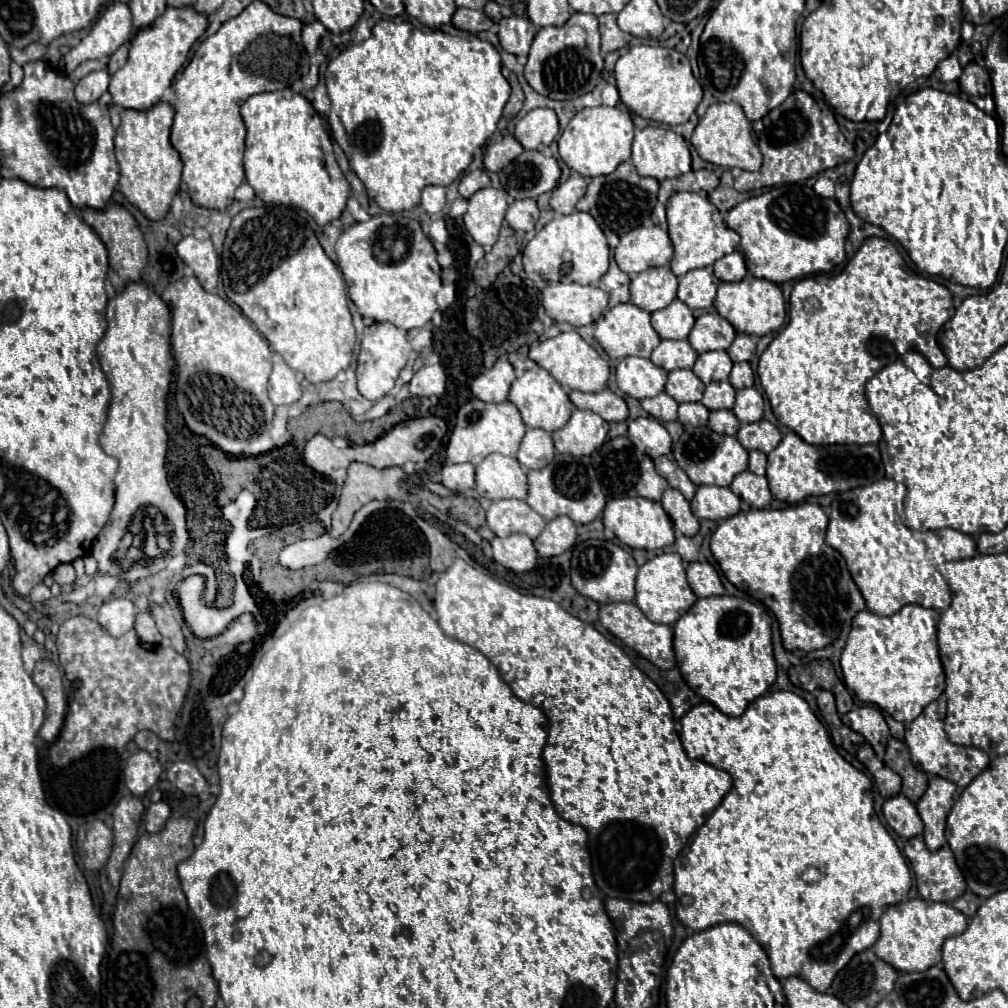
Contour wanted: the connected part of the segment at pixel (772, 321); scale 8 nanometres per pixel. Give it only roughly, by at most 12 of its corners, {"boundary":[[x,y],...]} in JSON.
{"boundary":[[748,274],[720,282],[714,308],[736,332],[786,320],[780,286]]}

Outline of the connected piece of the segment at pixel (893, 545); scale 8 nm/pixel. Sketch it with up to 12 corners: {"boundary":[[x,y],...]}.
{"boundary":[[878,480],[832,500],[826,542],[870,612],[946,610],[938,562],[976,556],[968,534],[916,532]]}

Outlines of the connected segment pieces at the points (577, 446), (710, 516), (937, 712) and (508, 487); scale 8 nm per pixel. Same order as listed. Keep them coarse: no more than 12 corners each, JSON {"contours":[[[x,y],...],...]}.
{"contours":[[[574,410],[552,434],[556,452],[586,456],[598,450],[608,422]],[[700,486],[690,502],[700,520],[740,512],[740,498],[722,486]],[[946,696],[906,726],[918,770],[966,788],[990,758],[946,738]],[[512,456],[476,466],[476,490],[490,500],[526,498],[526,472]]]}

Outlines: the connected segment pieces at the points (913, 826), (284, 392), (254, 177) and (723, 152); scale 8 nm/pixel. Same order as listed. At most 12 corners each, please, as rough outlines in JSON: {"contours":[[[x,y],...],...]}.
{"contours":[[[904,794],[882,806],[886,824],[902,838],[922,834],[918,810]],[[274,364],[268,394],[276,406],[302,396],[296,372]],[[290,88],[250,96],[246,182],[340,218],[350,184],[324,120]],[[736,102],[712,104],[692,146],[700,158],[760,170],[750,120]]]}

